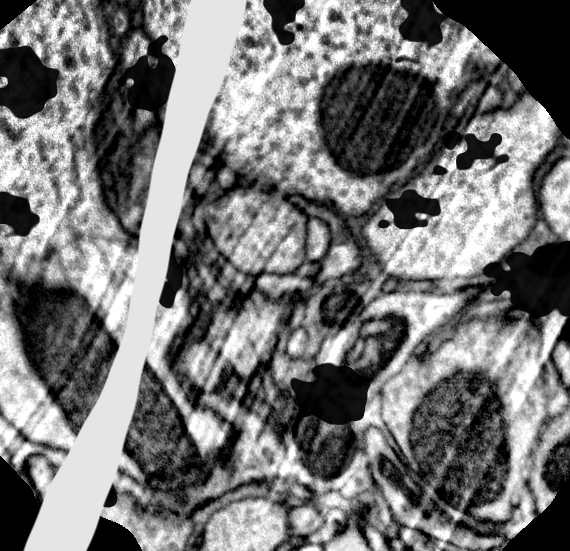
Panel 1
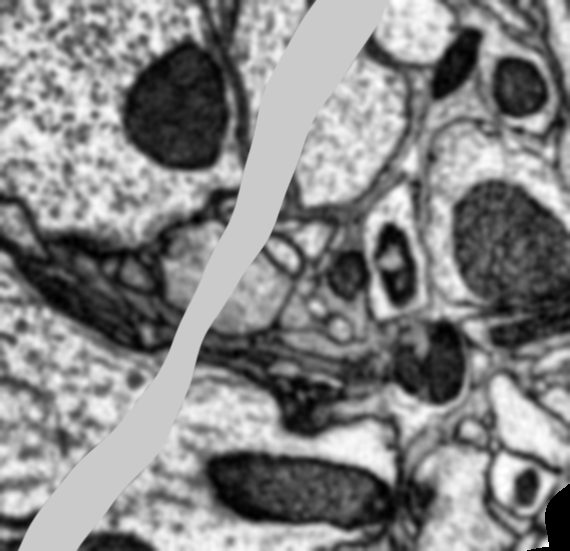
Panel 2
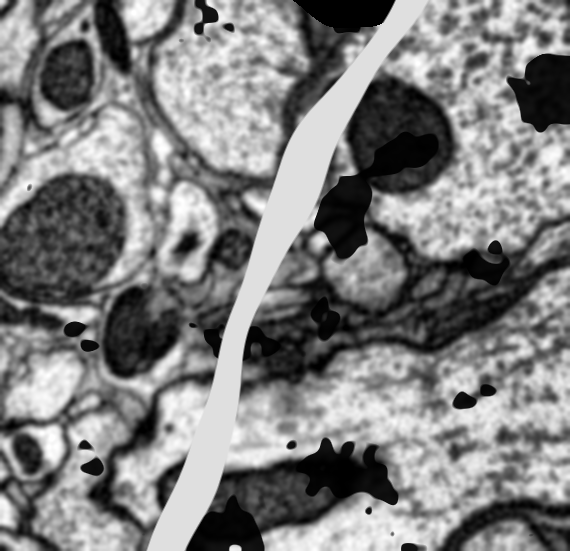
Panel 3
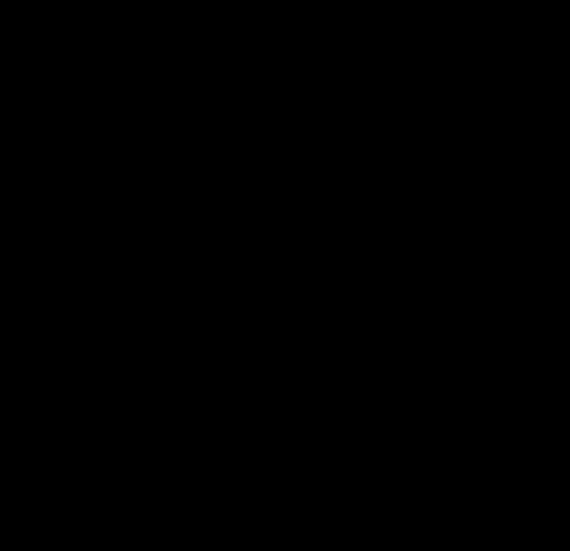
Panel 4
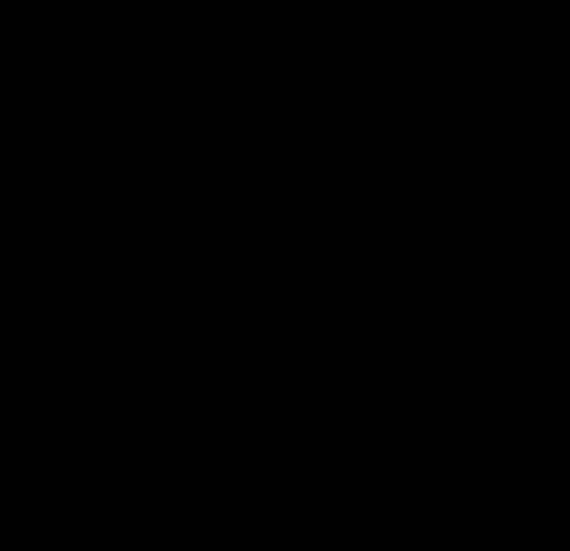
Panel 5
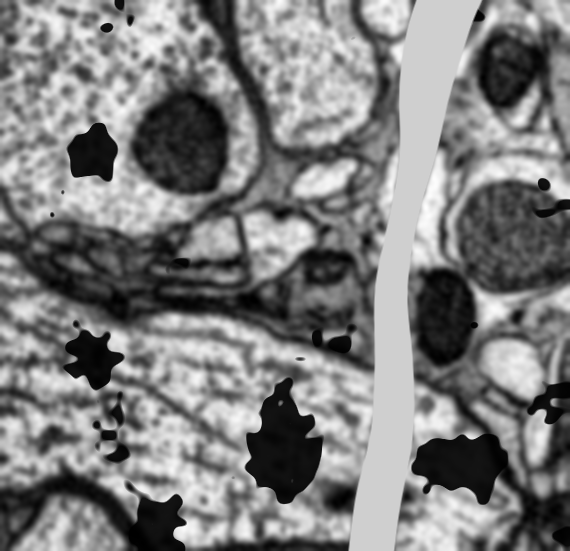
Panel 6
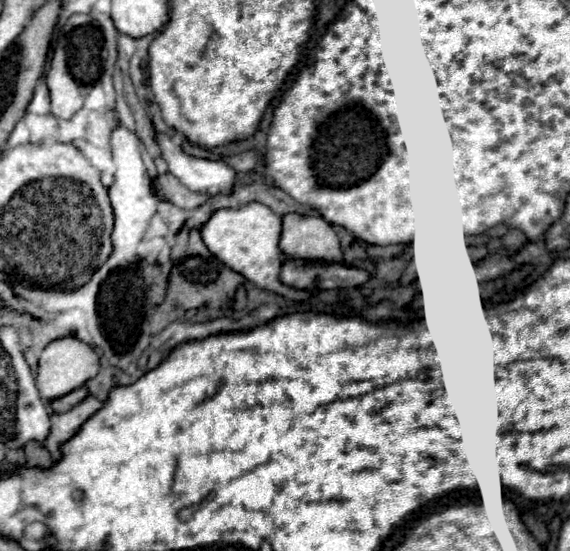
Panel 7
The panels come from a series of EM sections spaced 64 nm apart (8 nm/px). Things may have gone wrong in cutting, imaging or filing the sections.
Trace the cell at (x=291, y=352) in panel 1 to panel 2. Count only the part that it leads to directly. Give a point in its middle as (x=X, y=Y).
(x=339, y=330)

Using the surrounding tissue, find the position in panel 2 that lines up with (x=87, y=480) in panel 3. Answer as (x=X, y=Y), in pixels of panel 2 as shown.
(x=470, y=505)

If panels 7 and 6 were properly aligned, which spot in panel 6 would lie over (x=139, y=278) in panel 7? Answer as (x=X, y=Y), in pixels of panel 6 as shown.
(x=424, y=278)

